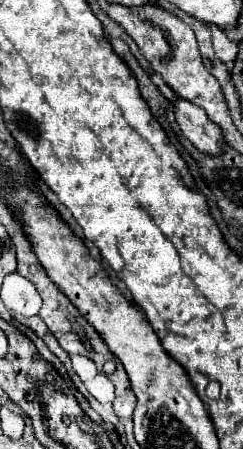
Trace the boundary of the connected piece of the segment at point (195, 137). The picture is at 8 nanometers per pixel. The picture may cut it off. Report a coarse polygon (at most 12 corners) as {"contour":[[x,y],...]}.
{"contour":[[179,99],[183,135],[203,153],[223,153],[223,133],[203,109]]}

